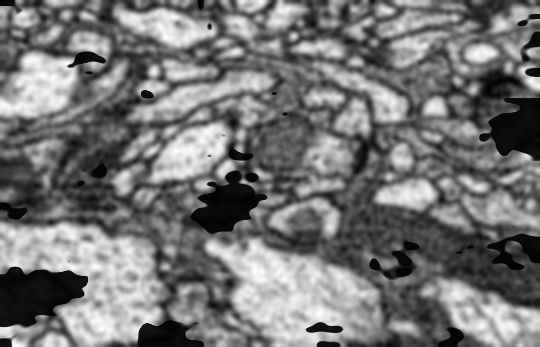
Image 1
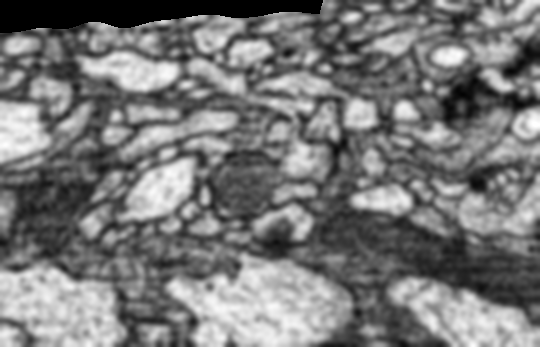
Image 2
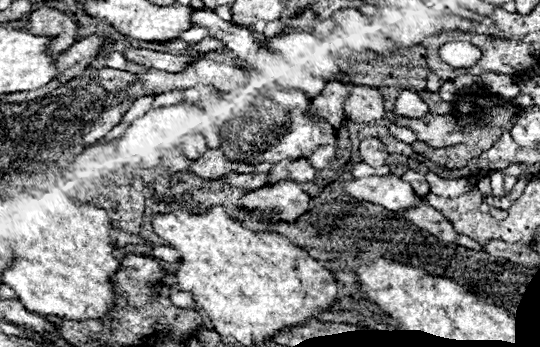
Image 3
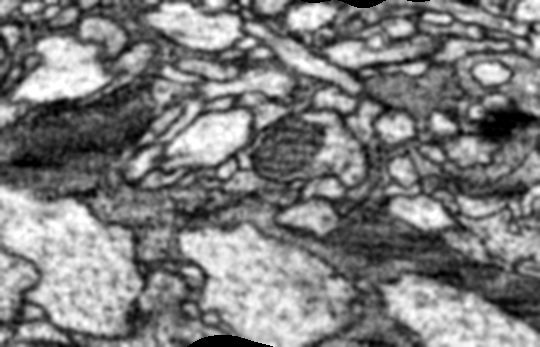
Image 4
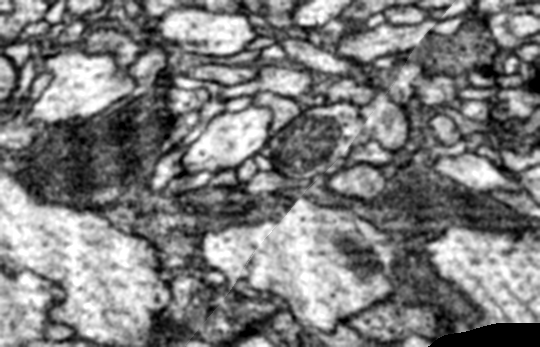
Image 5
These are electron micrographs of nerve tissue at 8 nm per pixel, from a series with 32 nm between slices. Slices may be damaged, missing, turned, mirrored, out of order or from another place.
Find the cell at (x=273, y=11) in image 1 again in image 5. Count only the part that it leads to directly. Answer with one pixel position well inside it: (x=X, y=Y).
(x=318, y=11)

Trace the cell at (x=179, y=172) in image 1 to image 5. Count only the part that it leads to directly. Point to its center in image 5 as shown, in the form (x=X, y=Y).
(x=230, y=140)

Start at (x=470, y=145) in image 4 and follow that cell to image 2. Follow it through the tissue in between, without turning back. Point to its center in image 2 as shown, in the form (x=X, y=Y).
(x=435, y=134)

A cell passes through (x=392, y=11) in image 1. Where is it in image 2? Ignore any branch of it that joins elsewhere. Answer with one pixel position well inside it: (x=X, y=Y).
(x=349, y=18)

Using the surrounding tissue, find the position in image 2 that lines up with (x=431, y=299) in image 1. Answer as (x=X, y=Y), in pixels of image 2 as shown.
(x=406, y=303)

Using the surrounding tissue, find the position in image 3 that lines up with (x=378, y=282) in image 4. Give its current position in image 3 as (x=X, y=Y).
(x=350, y=262)

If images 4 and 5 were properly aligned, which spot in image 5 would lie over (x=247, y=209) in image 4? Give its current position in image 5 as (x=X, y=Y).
(x=269, y=211)

